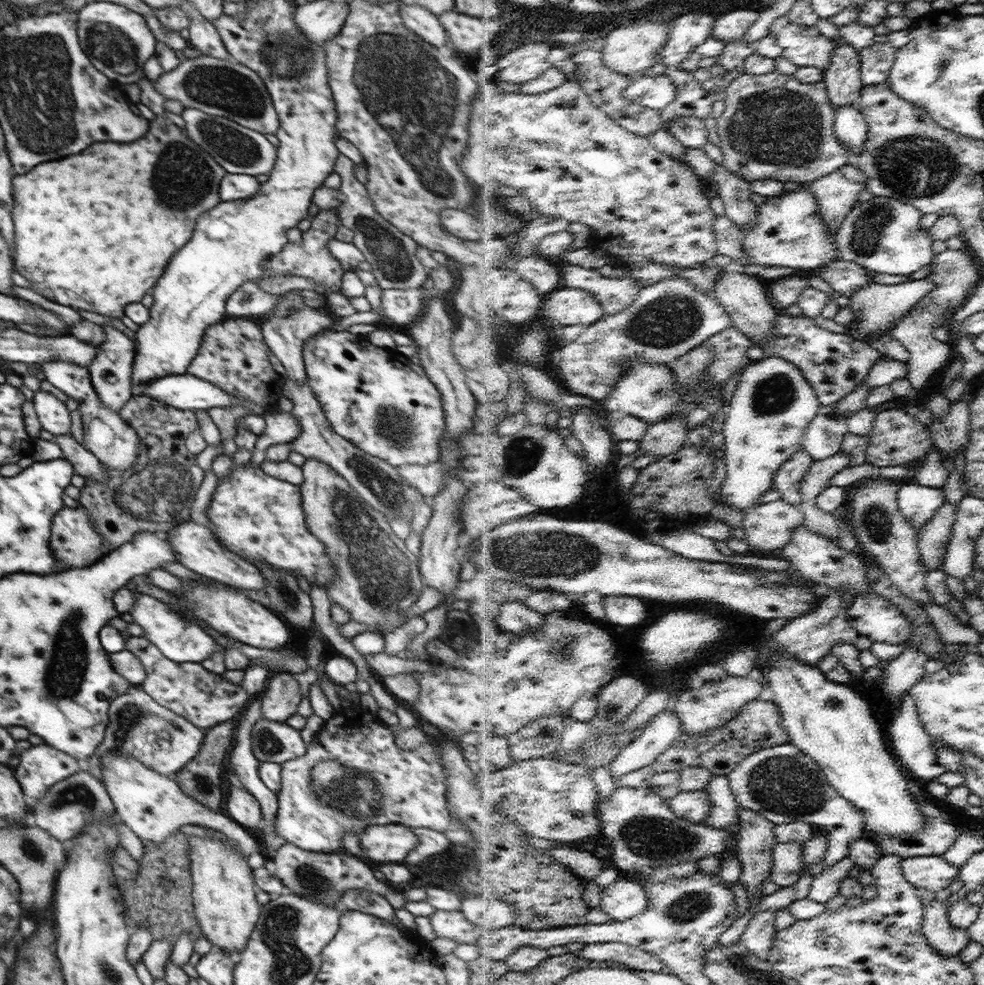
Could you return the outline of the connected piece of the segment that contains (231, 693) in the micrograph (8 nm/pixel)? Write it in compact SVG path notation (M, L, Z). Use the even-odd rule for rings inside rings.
M129 635L128 640L124 641L124 648L138 656L142 666L146 668L148 676L139 687L160 706L186 718L202 730L208 730L213 725L236 717L252 700L253 696L242 685L230 683L222 675L204 669L197 662L172 662L144 637Z

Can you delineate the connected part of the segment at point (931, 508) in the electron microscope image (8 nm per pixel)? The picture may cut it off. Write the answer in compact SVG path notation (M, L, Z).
M906 482L899 495L900 511L904 516L922 530L926 522L945 504L942 488L933 488L919 483Z

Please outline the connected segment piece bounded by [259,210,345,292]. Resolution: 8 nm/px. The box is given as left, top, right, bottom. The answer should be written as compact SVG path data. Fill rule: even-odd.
M320 210L311 218L312 227L307 232L302 232L302 242L286 244L280 252L274 256L270 256L264 264L264 274L259 280L267 279L271 276L284 276L294 274L294 276L304 276L304 278L312 278L317 284L324 285L328 288L328 292L336 292L342 286L342 276L344 268L340 266L340 262L332 258L332 254L328 252L328 241L334 239L339 223L339 212L332 210Z

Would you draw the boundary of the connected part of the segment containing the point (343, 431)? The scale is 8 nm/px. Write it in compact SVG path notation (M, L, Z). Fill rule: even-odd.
M324 329L307 338L303 346L308 385L320 401L331 428L339 436L366 455L384 460L396 468L405 465L427 466L440 459L439 443L446 429L441 394L423 369L422 374L418 374L396 358L396 354L377 347L363 335L355 335L348 330Z

